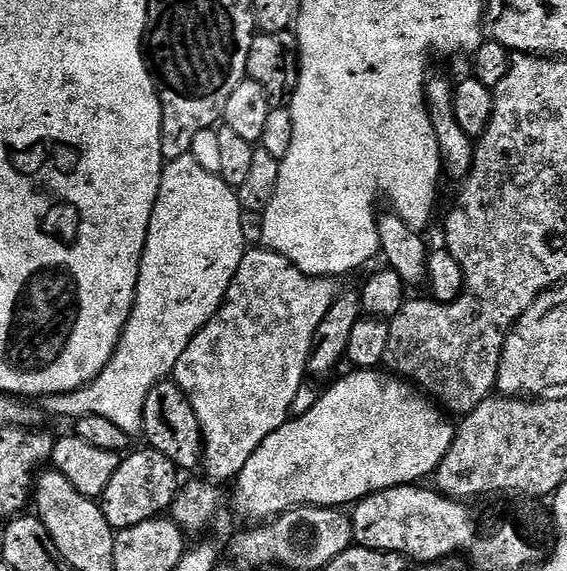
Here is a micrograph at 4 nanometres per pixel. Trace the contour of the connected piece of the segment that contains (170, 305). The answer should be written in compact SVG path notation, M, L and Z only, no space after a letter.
M191 154L183 158L175 158L174 160L168 161L164 165L161 174L161 189L157 195L155 210L151 214L147 242L141 255L141 273L139 274L139 282L137 283L137 301L133 304L129 320L125 323L125 329L121 335L121 340L117 344L115 354L111 358L111 362L107 364L104 370L90 384L85 385L84 388L79 389L77 392L64 392L62 396L44 397L44 407L46 409L49 407L57 416L66 416L70 422L82 420L85 416L108 418L111 422L115 422L115 426L120 426L122 430L127 430L127 434L131 438L140 437L145 431L145 403L147 402L147 394L151 394L151 390L155 385L168 381L172 377L174 366L179 362L179 358L183 358L183 350L187 350L187 346L193 341L195 334L199 334L199 330L203 330L203 326L207 326L207 322L211 322L211 318L220 310L222 304L225 303L227 290L231 286L231 282L239 270L239 264L243 262L247 251L247 243L245 244L245 224L241 221L241 216L243 217L243 209L241 207L241 201L237 199L235 189L228 182L222 180L218 173L208 172L203 166L199 166L199 162Z

